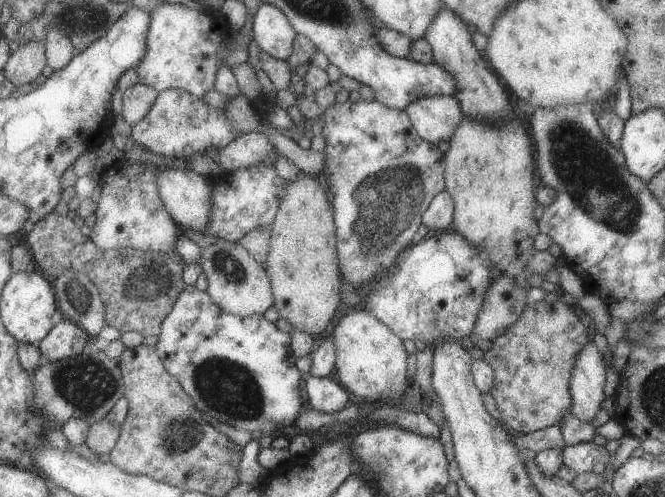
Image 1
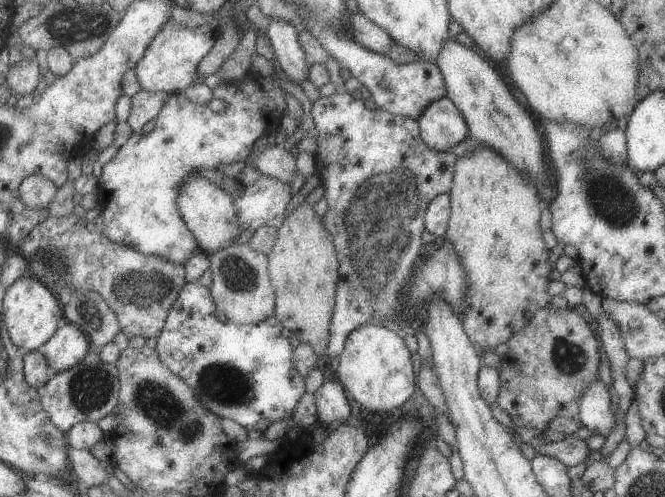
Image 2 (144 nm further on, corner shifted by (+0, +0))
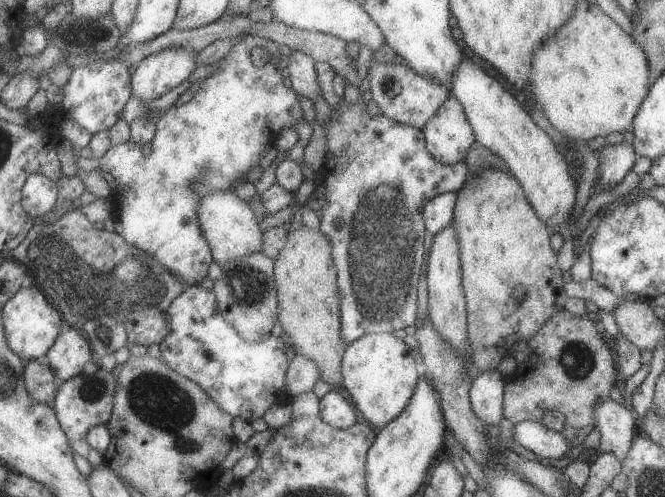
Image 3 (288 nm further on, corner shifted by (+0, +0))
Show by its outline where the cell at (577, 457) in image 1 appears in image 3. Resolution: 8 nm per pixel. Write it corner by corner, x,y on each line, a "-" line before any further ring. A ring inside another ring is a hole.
519,422
513,428
513,444
543,460
561,460
573,448
571,436
547,430
541,422

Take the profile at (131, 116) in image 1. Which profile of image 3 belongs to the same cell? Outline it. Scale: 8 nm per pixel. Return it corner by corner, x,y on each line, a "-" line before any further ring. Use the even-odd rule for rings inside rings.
191,78
183,80
183,82
181,82
177,88
173,88
171,92
165,92
165,94
159,94
157,98
153,98
153,100
141,102
141,106
143,106
141,116
137,116
137,118
133,118
133,120
129,122
131,142
137,144
137,146
141,146
141,144
145,144
145,142
151,142
151,138
155,136
155,122
157,122
157,118
159,118
163,112
167,112
169,108
173,108
175,102
177,102
177,98
179,98
183,92
187,92
189,88
191,88

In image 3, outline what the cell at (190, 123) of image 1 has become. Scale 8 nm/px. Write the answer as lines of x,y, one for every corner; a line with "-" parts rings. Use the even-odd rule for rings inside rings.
243,36
243,40
231,46
227,56
221,62
217,62
219,68
203,80
193,100
181,106
173,106
157,118
155,136
151,138
151,152
147,156
141,152
137,144
127,142
111,146
99,158
99,170
107,176
111,188
117,190
115,198
119,220
113,222
113,234
121,236
125,244
145,254
151,254
169,272
177,274
187,286
197,286
197,282
207,276
209,262
213,262
211,252
197,228
197,200
209,190
233,190
231,184
243,184
243,174
251,166
257,166
263,148
275,144
273,138
277,138
277,134
285,130
285,126
295,126
295,122
303,120
303,112
299,108
295,92
279,76
281,60
277,48
279,46
269,40
257,36
-
255,46
267,50
271,56
271,60
259,68
255,68
249,58
251,48

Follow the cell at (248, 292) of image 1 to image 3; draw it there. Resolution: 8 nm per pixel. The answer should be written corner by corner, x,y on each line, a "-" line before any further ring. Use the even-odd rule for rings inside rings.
251,252
239,258
231,258
219,264
221,274
213,282
213,296
217,298
217,310
225,322
245,340
257,340
263,332
271,332
277,320
277,292
273,284
273,262
259,252

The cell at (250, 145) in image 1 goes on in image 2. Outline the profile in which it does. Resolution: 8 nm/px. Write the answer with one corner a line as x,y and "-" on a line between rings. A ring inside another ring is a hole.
273,144
261,152
253,152
245,158
251,160
251,168
259,170
261,176
271,176
289,184
297,172
295,168
295,152
287,144

